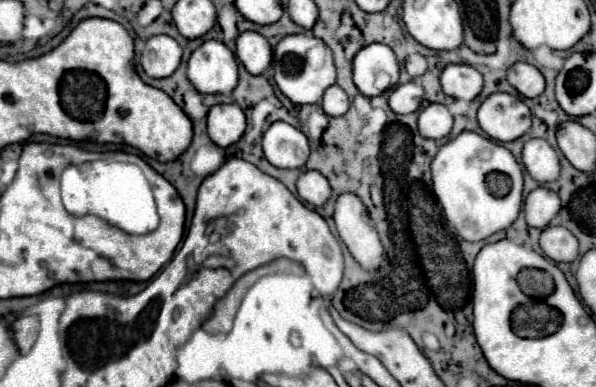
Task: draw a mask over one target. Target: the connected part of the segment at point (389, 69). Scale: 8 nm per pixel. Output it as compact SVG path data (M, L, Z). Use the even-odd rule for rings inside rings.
M371 43L363 47L353 59L353 81L357 89L375 97L391 89L399 79L399 63L395 53L381 43Z

